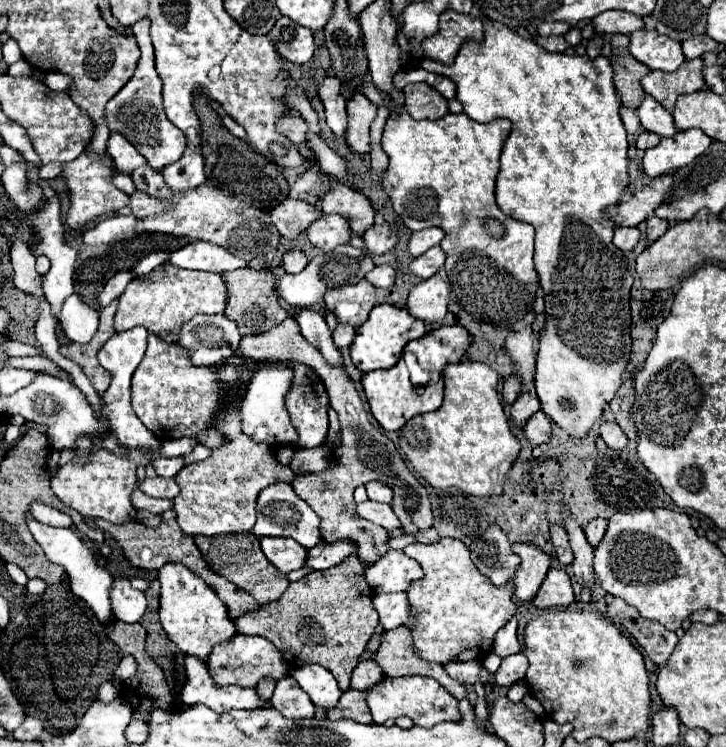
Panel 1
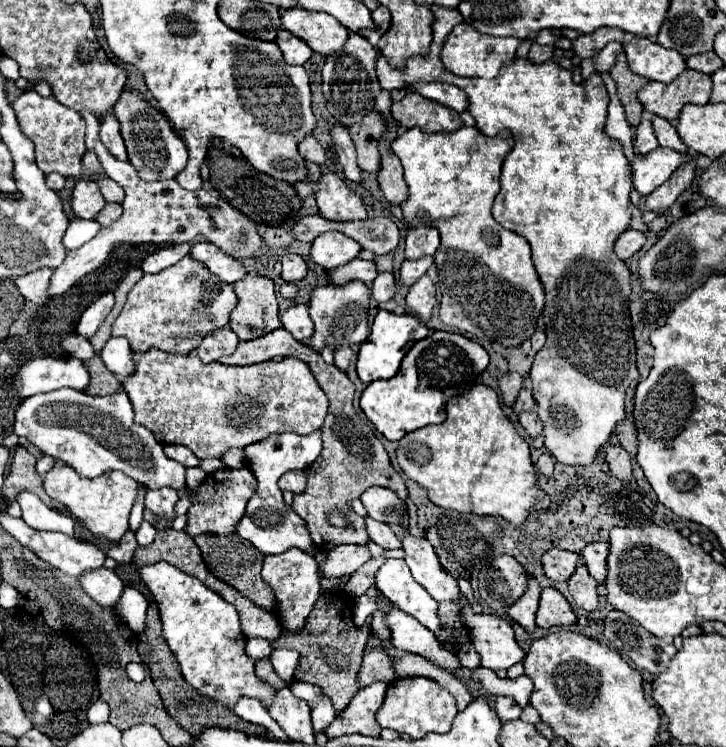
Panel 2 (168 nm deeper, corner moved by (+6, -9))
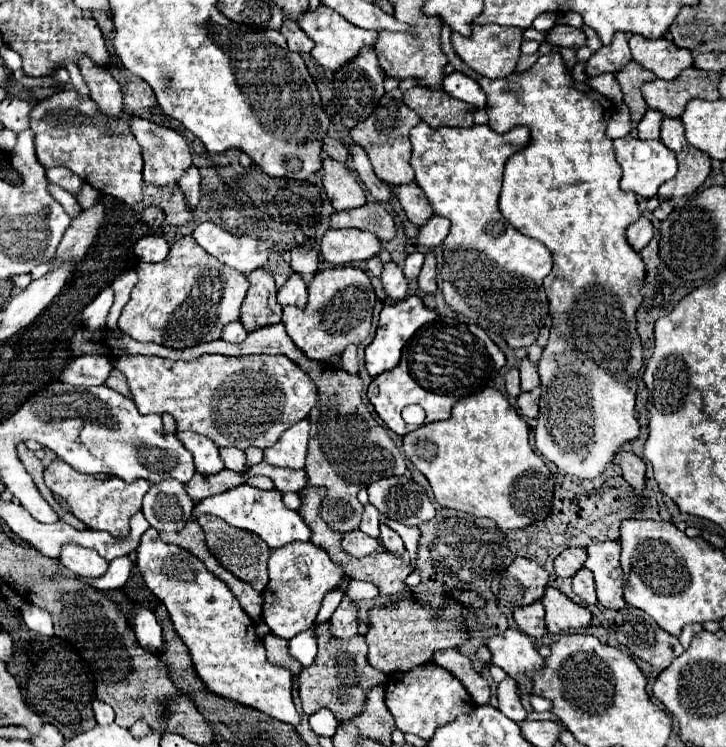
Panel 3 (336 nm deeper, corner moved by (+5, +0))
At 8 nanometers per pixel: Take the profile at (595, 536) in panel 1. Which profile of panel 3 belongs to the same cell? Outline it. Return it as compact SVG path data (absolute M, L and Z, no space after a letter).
M604 541L592 543L586 547L588 559L584 563L586 569L594 573L596 581L596 595L598 603L606 609L624 609L624 573L620 567L620 543L618 541Z

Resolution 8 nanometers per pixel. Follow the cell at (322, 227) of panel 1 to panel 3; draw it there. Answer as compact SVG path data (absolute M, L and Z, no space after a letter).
M330 229L322 237L320 253L332 265L346 265L366 261L382 251L382 241L368 231L360 229Z

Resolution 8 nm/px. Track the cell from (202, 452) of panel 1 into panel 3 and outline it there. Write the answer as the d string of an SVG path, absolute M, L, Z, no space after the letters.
M222 449L222 461L228 469L244 473L246 469L250 469L250 465L246 463L246 455L240 449Z

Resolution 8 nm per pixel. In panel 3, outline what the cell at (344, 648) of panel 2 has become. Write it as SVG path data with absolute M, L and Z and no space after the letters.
M322 623L318 627L318 655L310 667L304 667L298 677L298 691L302 701L302 711L308 715L326 707L334 713L334 717L344 723L354 719L364 711L364 701L368 691L378 685L386 685L386 675L368 665L366 641L362 635L352 639L336 639L330 635L330 625Z

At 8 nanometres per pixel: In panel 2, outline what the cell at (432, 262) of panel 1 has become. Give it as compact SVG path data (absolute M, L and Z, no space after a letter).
M425 256L423 260L405 260L401 270L399 270L399 276L401 276L401 282L405 286L413 286L421 276L427 274L427 270L433 266L433 258L431 256Z

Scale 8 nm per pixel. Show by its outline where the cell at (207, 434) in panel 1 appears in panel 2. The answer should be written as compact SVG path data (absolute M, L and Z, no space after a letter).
M229 448L229 452L225 452L221 460L227 464L227 468L243 468L247 464L245 452L239 448Z

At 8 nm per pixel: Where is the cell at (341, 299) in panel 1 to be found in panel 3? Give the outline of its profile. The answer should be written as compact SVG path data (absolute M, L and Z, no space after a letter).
M338 265L332 269L318 271L308 285L308 293L310 297L304 307L282 309L282 325L306 357L324 363L330 357L340 355L350 343L358 345L370 335L376 293L368 275L360 267Z

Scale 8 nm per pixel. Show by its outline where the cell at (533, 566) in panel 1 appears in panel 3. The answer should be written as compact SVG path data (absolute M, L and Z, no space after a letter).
M532 603L532 607L520 607L514 611L514 621L518 623L520 631L534 639L542 639L546 633L546 623L544 623L544 605L542 603Z

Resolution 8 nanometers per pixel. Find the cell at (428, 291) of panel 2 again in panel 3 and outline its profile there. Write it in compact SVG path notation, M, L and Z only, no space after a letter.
M432 251L426 253L426 261L424 261L424 267L422 267L420 277L418 277L418 287L424 293L436 291L436 257Z

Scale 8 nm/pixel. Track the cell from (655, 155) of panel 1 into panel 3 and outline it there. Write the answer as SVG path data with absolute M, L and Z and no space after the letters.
M630 135L614 139L614 155L616 155L618 165L622 167L620 189L632 191L646 199L656 197L658 187L676 175L676 157L672 151L668 151L664 147L664 143L660 139L658 141L642 141L642 139L634 139Z

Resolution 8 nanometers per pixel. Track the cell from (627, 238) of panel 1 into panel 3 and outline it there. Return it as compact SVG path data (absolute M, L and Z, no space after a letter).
M642 215L636 223L632 223L632 225L628 227L626 235L628 235L630 245L632 245L636 251L642 251L642 249L650 243L650 239L652 239L652 235L654 235L654 227L652 227L652 223Z

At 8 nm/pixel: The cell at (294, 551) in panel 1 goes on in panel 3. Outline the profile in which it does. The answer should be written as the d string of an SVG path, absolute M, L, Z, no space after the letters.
M310 541L290 543L282 549L274 549L270 553L268 571L270 583L262 591L262 619L270 627L270 631L282 639L292 639L294 635L306 631L314 623L324 595L332 589L346 587L344 579L348 583L348 575L344 573L344 569L334 563L324 549L312 545Z

